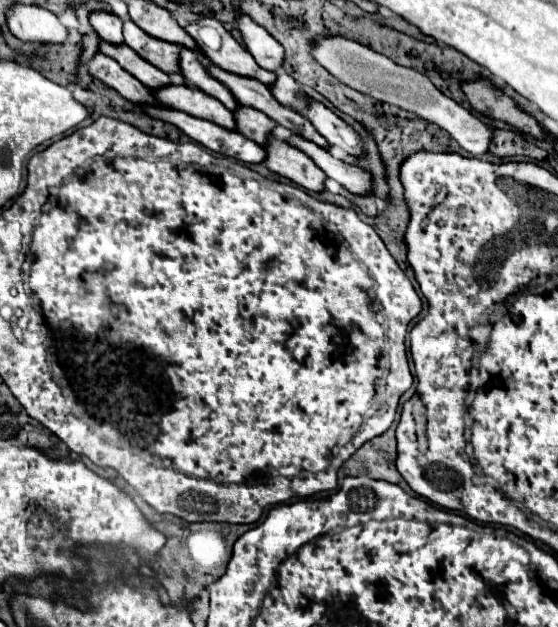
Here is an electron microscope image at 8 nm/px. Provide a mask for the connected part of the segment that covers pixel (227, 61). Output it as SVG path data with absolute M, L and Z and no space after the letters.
M200 18L184 26L184 30L194 38L198 50L216 66L226 72L256 78L260 82L272 82L276 78L274 72L266 72L264 68L256 66L256 60L248 50L236 42L236 38L224 28L224 24L216 18Z

